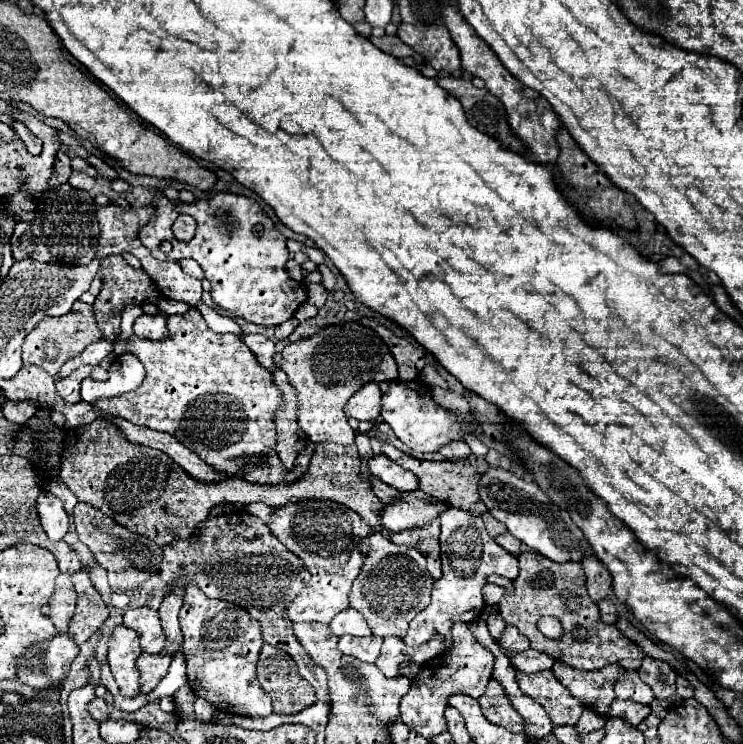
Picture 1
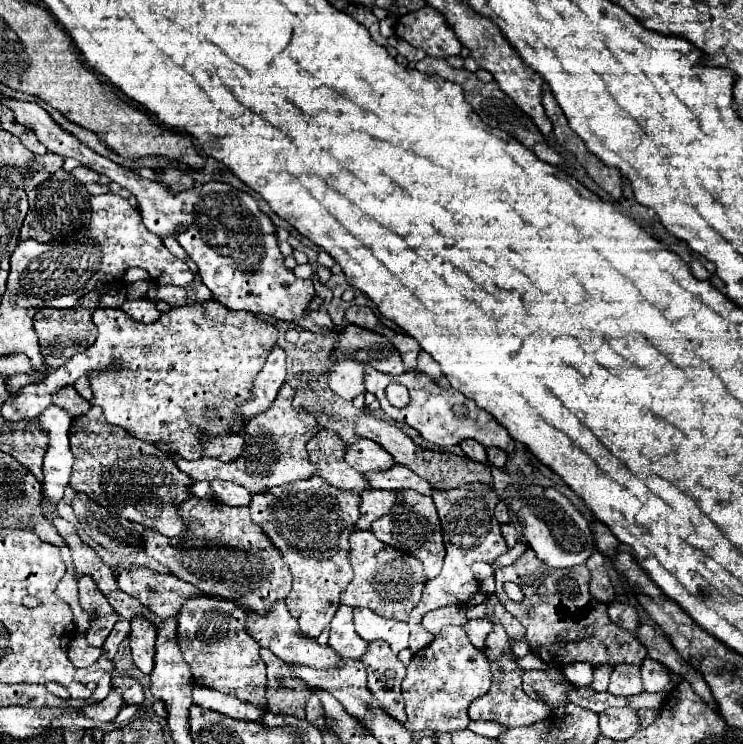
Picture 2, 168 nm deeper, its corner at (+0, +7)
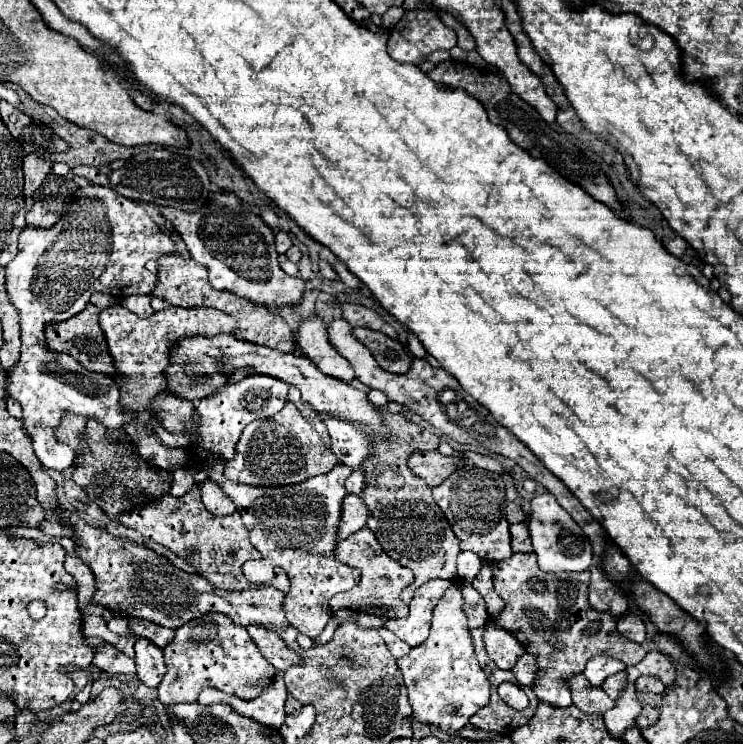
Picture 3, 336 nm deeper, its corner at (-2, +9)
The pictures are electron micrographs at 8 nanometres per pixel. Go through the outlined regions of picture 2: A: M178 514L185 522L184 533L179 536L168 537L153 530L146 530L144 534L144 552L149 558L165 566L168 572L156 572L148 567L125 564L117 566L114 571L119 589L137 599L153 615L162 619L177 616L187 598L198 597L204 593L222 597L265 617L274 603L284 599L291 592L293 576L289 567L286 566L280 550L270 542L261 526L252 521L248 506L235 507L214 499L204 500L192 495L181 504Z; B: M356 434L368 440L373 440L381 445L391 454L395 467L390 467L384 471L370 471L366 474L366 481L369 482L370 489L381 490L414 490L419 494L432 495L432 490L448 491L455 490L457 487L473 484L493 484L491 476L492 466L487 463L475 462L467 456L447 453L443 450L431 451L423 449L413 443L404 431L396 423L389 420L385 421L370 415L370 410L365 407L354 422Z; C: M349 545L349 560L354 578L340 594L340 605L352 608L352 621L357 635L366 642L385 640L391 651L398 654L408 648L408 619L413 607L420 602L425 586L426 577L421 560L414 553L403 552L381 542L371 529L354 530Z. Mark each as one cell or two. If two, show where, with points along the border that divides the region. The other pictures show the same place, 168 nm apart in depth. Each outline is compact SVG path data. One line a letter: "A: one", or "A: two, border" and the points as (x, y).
A: two, border (168, 572), (171, 571), (181, 579), (189, 581), (203, 592)
B: two, border (396, 464), (405, 465), (418, 476), (424, 478), (432, 489)
C: two, border (352, 609), (358, 606), (368, 607), (382, 617), (407, 621)

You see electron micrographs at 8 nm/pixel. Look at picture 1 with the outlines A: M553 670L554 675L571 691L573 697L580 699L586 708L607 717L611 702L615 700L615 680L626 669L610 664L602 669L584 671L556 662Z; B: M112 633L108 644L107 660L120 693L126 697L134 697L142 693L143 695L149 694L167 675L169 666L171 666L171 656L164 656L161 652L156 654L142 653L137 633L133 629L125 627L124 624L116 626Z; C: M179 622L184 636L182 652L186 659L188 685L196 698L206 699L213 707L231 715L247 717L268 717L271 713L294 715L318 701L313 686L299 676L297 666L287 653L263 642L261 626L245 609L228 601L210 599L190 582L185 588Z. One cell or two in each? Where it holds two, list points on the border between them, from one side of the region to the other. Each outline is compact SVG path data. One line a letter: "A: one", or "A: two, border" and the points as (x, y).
A: one
B: two, border (141, 652), (135, 661), (139, 693)
C: two, border (264, 643), (258, 655), (256, 678), (271, 700), (271, 709), (274, 712)

